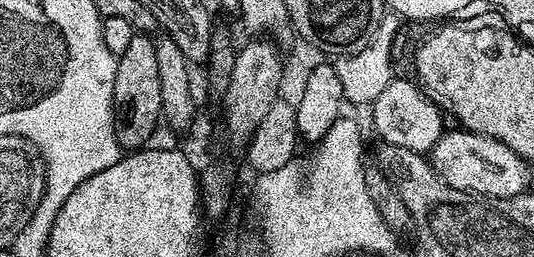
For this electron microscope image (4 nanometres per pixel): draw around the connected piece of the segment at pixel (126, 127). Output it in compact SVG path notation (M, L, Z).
M133 34L130 46L117 59L112 114L116 117L116 140L124 150L145 147L156 132L156 123L161 123L162 82L158 78L158 54L151 35Z

